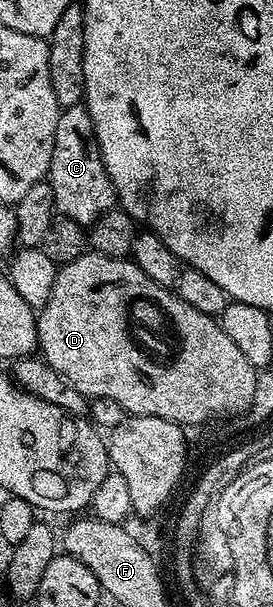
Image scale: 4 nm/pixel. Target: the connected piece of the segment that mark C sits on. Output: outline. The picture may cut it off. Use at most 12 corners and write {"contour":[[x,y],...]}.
{"contour":[[85,105],[59,113],[55,211],[87,228],[118,202]]}

